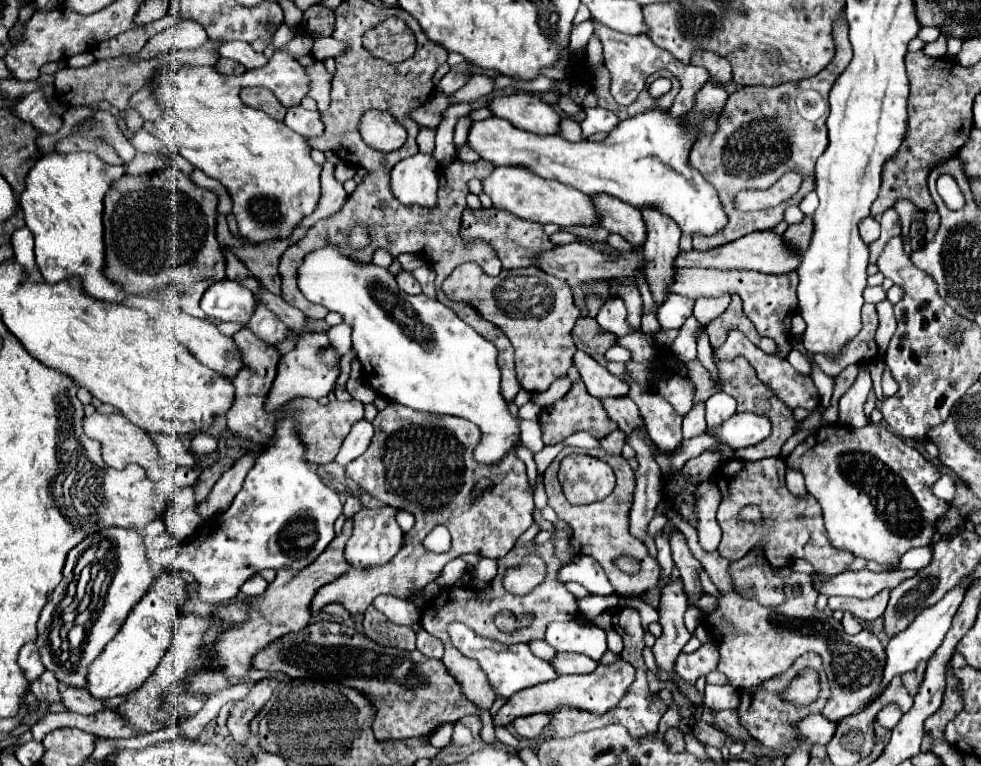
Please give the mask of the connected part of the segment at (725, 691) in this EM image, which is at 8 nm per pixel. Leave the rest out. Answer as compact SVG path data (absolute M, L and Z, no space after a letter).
M707 685L705 687L705 705L713 711L737 709L739 707L739 691L731 685Z

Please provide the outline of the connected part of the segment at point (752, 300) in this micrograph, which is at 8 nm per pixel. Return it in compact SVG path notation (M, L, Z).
M677 269L675 285L671 287L671 293L679 293L691 299L697 297L719 297L725 291L737 293L743 299L743 311L745 315L755 323L759 335L771 337L777 343L777 355L785 359L789 351L793 349L791 339L791 317L797 313L797 273L787 275L767 275L757 271L721 271L721 269Z

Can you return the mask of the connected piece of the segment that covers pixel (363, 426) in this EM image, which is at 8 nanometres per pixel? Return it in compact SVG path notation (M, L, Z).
M365 419L357 421L357 423L351 427L349 435L345 437L343 447L341 447L341 451L337 453L335 461L345 467L347 463L351 463L357 455L361 455L361 453L369 447L371 439L373 439L373 425L371 425L369 421L365 421Z

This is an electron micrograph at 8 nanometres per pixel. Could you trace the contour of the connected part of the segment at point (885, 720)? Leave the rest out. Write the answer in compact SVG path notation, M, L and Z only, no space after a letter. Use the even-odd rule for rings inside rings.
M889 703L889 705L885 705L879 713L877 713L877 721L885 727L885 729L893 729L895 725L897 725L897 721L901 719L901 711L899 711L899 707L895 705L895 703Z

